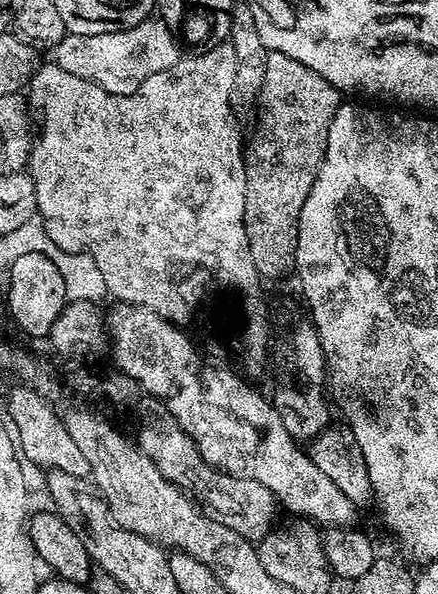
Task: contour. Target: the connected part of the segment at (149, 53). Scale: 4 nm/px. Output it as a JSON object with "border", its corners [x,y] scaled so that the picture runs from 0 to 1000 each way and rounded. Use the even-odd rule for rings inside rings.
{"border":[[[358,27],[333,30],[311,40],[311,47],[274,54],[237,54],[228,61],[153,57],[132,77],[121,79],[121,103],[146,114],[146,121],[217,138],[251,158],[299,158],[320,140],[338,135],[338,128],[356,128],[356,121],[374,121],[406,106],[411,86],[397,57],[400,52]]]}

